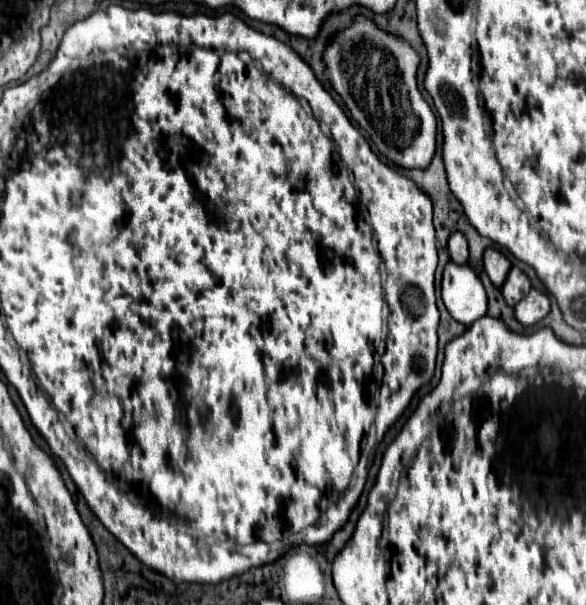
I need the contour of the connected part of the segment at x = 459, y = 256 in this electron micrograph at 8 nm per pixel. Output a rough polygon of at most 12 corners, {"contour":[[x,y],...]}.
{"contour":[[451,233],[449,255],[459,265],[467,263],[469,245],[463,233]]}

